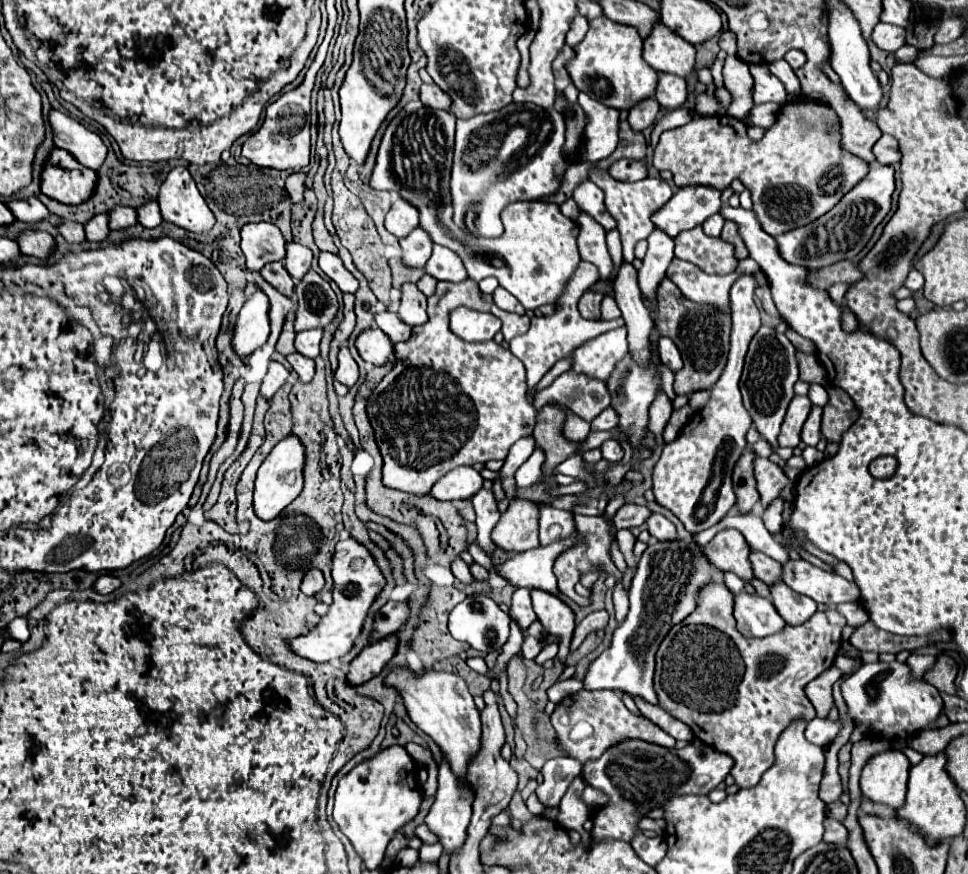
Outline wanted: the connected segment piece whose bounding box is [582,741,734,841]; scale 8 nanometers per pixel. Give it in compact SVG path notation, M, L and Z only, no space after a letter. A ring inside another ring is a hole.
M642 741L618 743L606 751L600 759L588 761L582 769L582 777L588 785L610 795L610 805L594 811L594 839L622 839L630 841L638 831L636 823L644 811L660 807L678 795L708 795L724 777L732 771L734 759L714 747L696 749L688 743L684 749L666 749Z

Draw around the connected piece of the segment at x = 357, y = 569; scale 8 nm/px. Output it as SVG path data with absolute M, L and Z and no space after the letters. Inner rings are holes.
M352 537L342 539L334 549L332 579L334 579L332 605L328 607L328 613L324 617L320 617L320 621L314 629L310 629L306 635L300 635L288 643L290 651L294 651L296 655L310 659L314 663L328 663L332 659L346 655L352 649L356 637L360 635L360 629L362 629L362 623L366 619L370 605L374 603L376 595L380 593L380 589L386 583L376 561L368 553L368 549L362 547L358 541L354 541Z

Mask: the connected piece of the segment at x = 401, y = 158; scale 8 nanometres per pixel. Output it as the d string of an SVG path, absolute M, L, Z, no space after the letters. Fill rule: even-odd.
M418 99L406 103L382 135L376 165L370 175L370 187L396 191L404 201L412 203L420 213L420 227L430 235L430 241L452 249L462 259L470 279L482 281L484 277L496 277L500 285L530 311L546 303L556 303L580 263L576 245L576 237L580 233L578 225L564 217L556 203L518 201L504 207L504 232L500 237L470 239L470 233L462 231L452 221L450 169L454 123L456 117L448 111L424 107Z

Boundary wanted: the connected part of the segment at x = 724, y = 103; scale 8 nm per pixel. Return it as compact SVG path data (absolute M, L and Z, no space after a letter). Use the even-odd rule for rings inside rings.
M723 86L721 88L716 89L715 97L720 103L720 111L718 112L718 115L726 114L726 111L732 101L732 96L730 95L730 92Z

